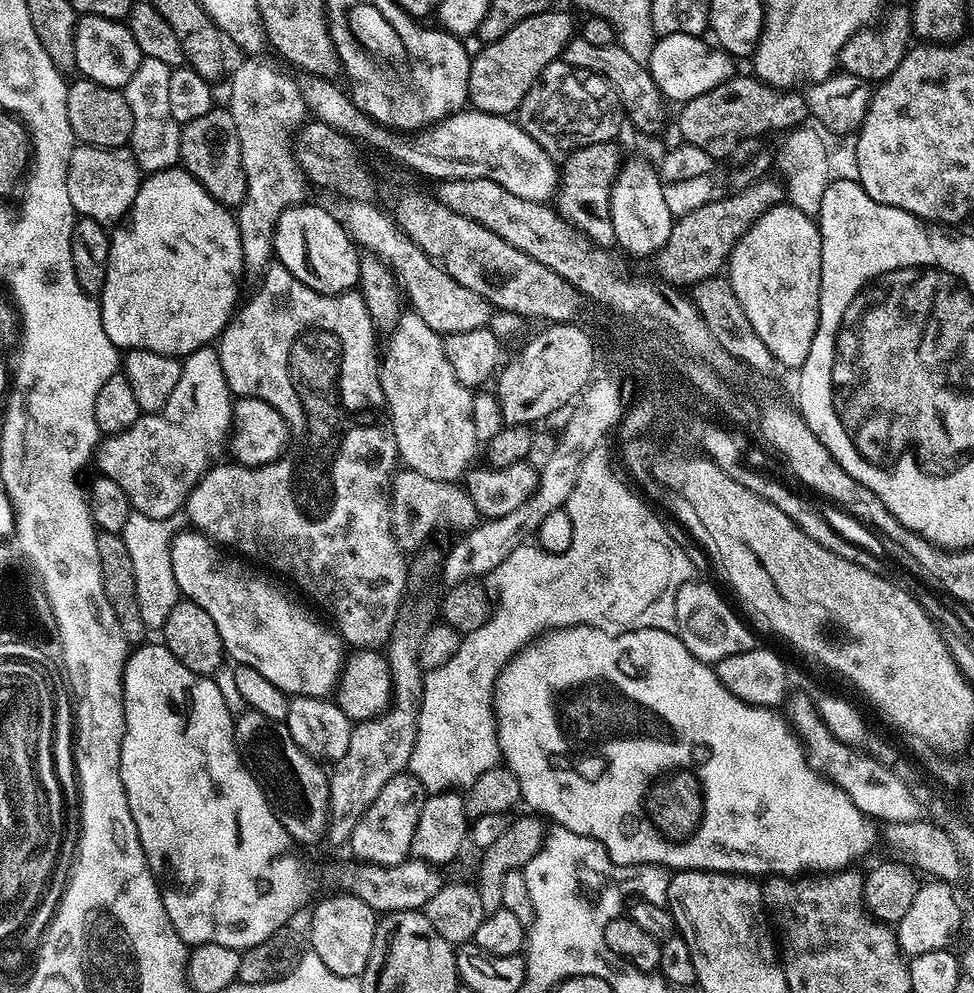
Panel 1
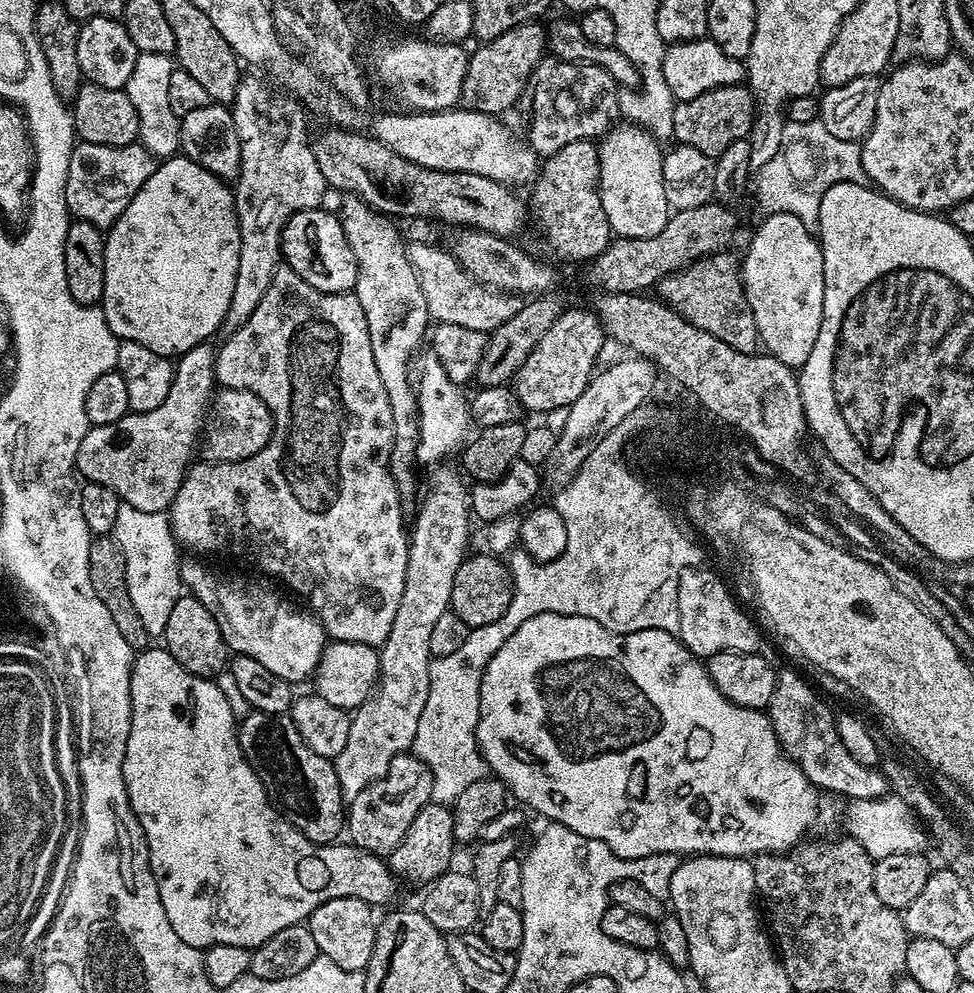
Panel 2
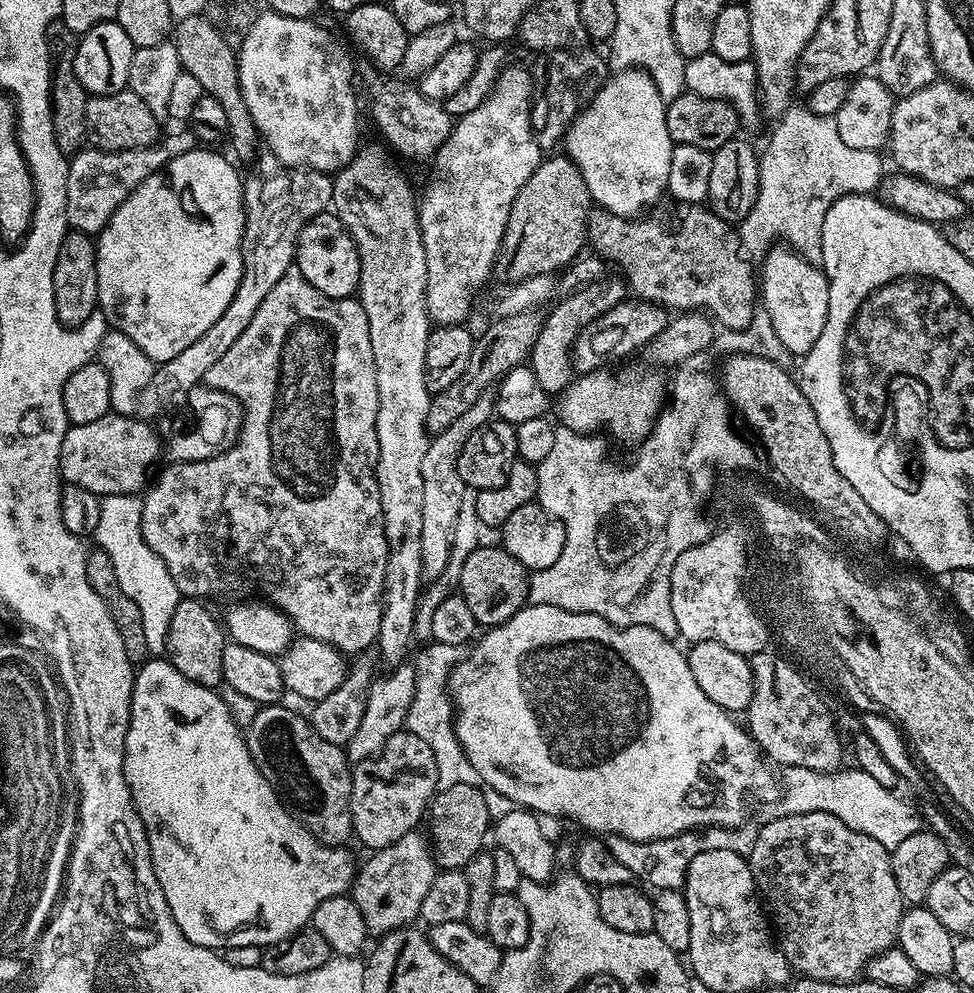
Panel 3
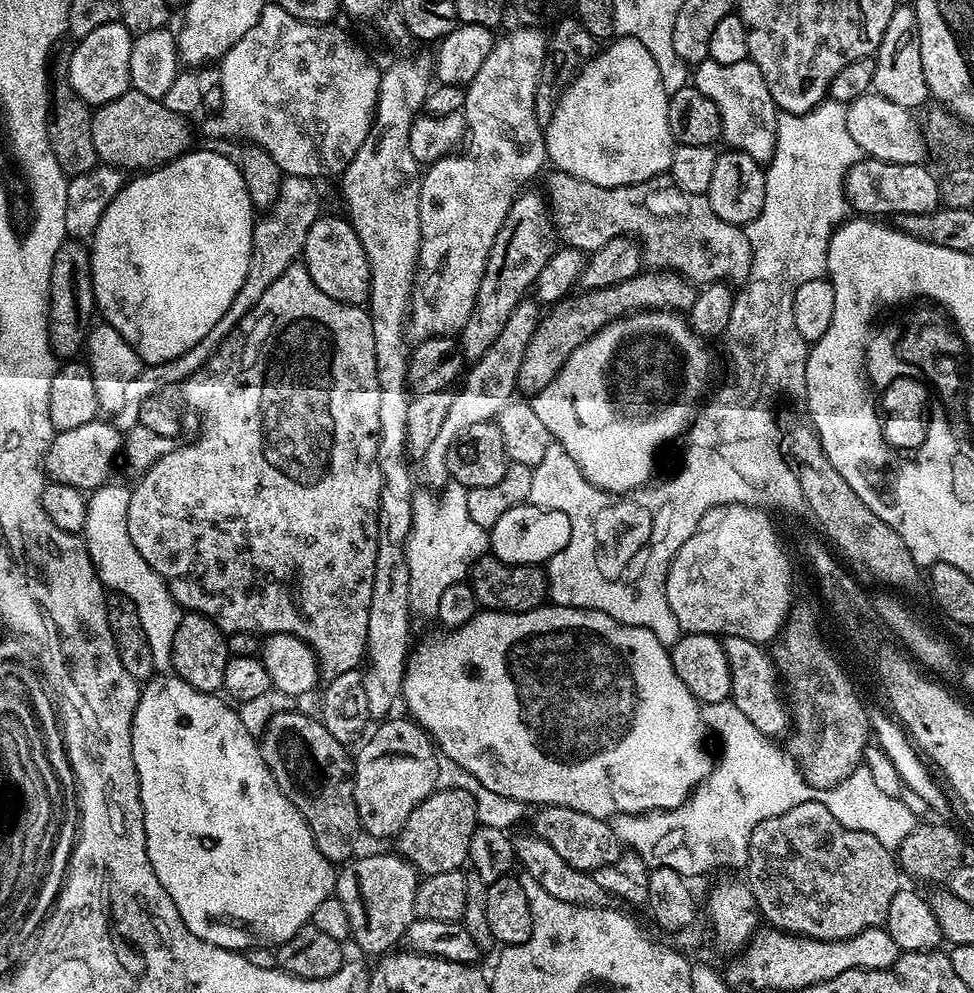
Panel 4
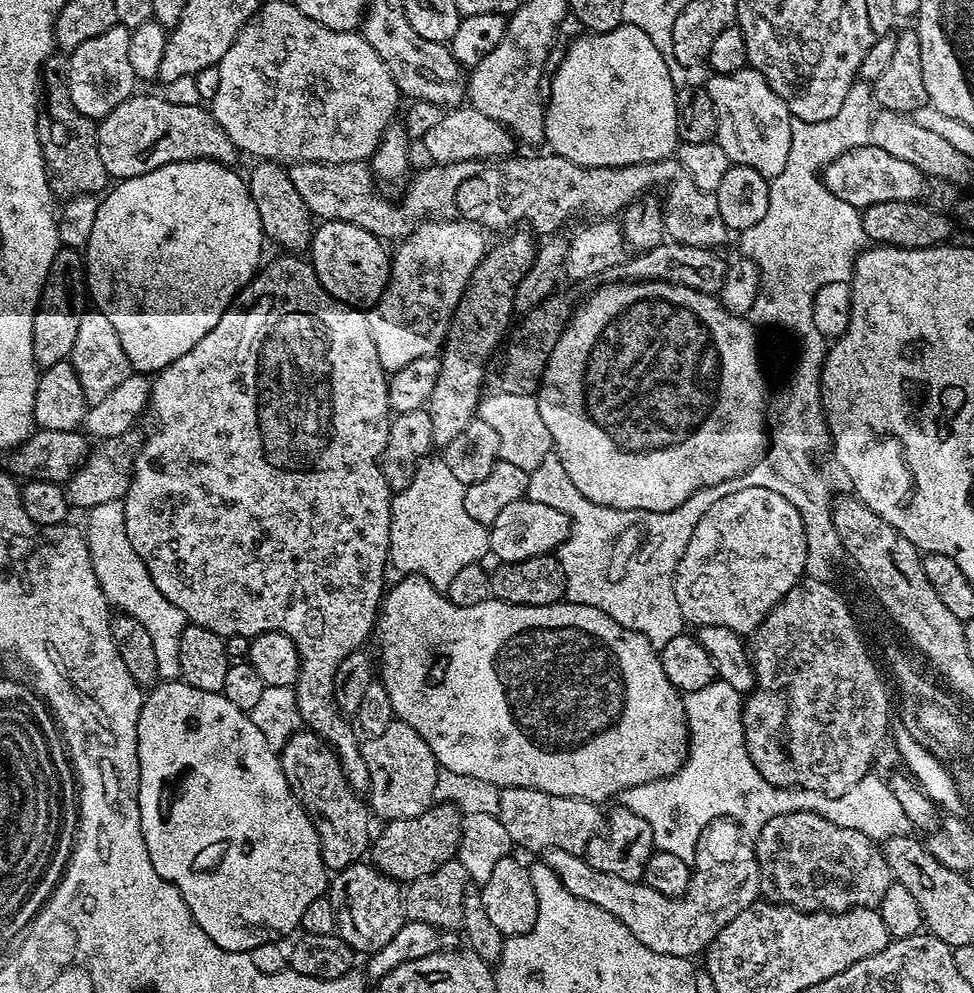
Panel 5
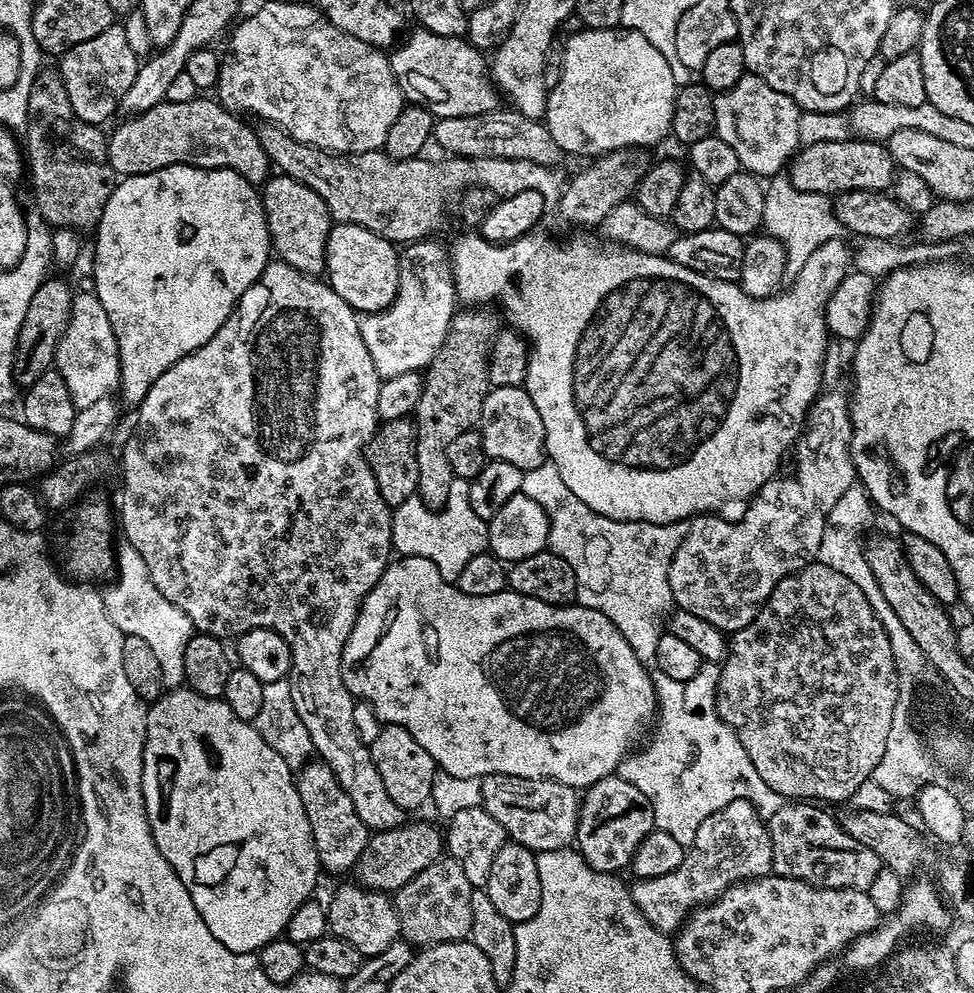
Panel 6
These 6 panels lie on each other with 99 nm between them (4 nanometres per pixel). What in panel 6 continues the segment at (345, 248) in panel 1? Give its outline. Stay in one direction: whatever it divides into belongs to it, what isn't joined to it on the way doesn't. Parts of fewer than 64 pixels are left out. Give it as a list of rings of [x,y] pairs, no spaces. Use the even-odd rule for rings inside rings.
[[[333,223],[326,242],[326,283],[357,313],[380,312],[398,294],[400,252],[391,240],[362,226]]]

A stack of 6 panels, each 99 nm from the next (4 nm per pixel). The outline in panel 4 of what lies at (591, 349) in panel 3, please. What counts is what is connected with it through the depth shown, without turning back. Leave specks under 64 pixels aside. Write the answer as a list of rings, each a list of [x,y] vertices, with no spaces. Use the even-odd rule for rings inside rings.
[[[644,270],[634,278],[626,278],[626,282],[618,282],[614,286],[593,288],[581,291],[581,296],[573,295],[565,298],[558,304],[551,305],[552,312],[541,319],[539,326],[534,330],[534,338],[530,338],[530,346],[526,346],[526,358],[522,358],[522,370],[518,370],[517,389],[521,393],[535,394],[541,392],[550,382],[554,382],[562,366],[574,354],[576,348],[582,346],[594,334],[601,332],[607,324],[613,324],[622,316],[631,316],[633,312],[651,312],[653,310],[690,310],[696,301],[698,288],[691,280],[685,280],[678,272],[671,270]]]

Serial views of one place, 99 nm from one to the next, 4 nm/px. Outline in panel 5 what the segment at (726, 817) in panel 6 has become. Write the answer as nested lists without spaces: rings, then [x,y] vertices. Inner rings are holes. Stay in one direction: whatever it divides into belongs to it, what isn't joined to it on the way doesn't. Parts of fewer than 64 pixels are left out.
[[[721,818],[709,826],[707,832],[702,833],[696,847],[696,856],[690,862],[692,877],[688,883],[688,890],[682,896],[667,896],[658,894],[649,884],[618,878],[614,874],[606,874],[602,870],[594,870],[590,862],[584,856],[575,856],[566,850],[551,849],[547,853],[546,862],[558,874],[558,878],[570,894],[614,914],[650,950],[658,954],[670,954],[671,956],[686,956],[696,958],[710,946],[712,939],[727,926],[728,921],[733,920],[746,905],[757,903],[760,896],[760,875],[758,874],[758,862],[756,850],[751,843],[744,841],[745,833],[738,830],[735,820]]]

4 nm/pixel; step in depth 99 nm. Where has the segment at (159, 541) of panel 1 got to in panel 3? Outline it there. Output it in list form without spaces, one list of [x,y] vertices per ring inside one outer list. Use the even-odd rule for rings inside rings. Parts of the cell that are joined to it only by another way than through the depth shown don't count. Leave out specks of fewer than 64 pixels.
[[[105,495],[100,501],[100,517],[94,539],[98,547],[110,554],[114,574],[118,574],[118,586],[122,586],[124,593],[138,602],[138,610],[142,610],[142,626],[146,626],[149,653],[160,654],[164,652],[170,618],[174,618],[174,606],[178,606],[182,597],[178,586],[174,586],[174,578],[170,578],[170,570],[166,570],[166,562],[162,562],[162,558],[150,550],[146,538],[142,538],[143,505],[139,495]]]

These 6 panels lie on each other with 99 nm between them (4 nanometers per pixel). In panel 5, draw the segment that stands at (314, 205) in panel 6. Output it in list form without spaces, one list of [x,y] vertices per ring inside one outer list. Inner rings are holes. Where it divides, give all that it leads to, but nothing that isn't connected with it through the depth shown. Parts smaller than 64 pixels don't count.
[[[261,159],[252,168],[252,173],[247,173],[248,189],[258,206],[258,218],[262,222],[262,230],[269,241],[284,247],[283,251],[288,254],[304,254],[309,251],[312,242],[312,233],[314,231],[314,217],[312,211],[302,202],[302,194],[294,190],[294,182],[290,182],[288,168],[283,163],[271,160]]]

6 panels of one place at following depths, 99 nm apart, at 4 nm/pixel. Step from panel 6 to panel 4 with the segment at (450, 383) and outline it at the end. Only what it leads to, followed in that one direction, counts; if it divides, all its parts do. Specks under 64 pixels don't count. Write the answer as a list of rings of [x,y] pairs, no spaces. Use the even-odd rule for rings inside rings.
[[[521,191],[517,196],[512,209],[506,214],[506,222],[502,222],[502,230],[498,230],[494,238],[494,246],[478,286],[474,310],[466,326],[458,333],[460,349],[469,361],[479,360],[486,350],[490,350],[490,346],[494,346],[494,338],[498,338],[506,326],[506,318],[510,318],[514,306],[529,295],[536,279],[542,274],[542,266],[550,262],[557,250],[558,231],[548,201],[541,193],[539,196],[536,192],[528,191]]]

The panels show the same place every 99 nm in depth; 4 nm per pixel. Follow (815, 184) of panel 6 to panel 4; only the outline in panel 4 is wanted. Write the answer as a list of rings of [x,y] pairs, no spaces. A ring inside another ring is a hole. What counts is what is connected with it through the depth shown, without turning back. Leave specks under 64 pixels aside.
[[[862,158],[848,172],[844,180],[851,211],[868,218],[892,218],[898,212],[926,214],[941,207],[940,182],[924,164],[895,164]]]

